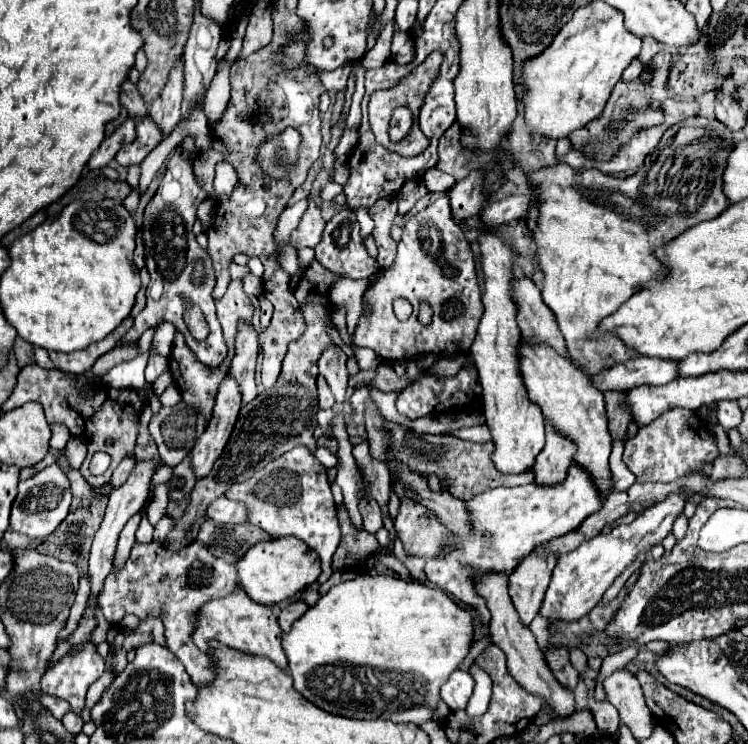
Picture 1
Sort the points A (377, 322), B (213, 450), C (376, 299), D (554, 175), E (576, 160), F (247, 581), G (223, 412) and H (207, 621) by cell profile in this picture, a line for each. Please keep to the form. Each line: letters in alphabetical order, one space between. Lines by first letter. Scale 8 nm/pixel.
A C
B G
D
E
F
H

